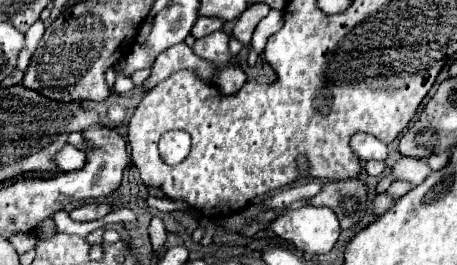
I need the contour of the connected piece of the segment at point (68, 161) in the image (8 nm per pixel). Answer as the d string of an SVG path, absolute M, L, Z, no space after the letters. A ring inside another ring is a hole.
M68 144L64 150L60 150L56 154L56 160L58 160L56 164L60 166L62 172L64 170L78 170L86 162L86 152L84 150L78 150L78 148L74 148L74 146Z

